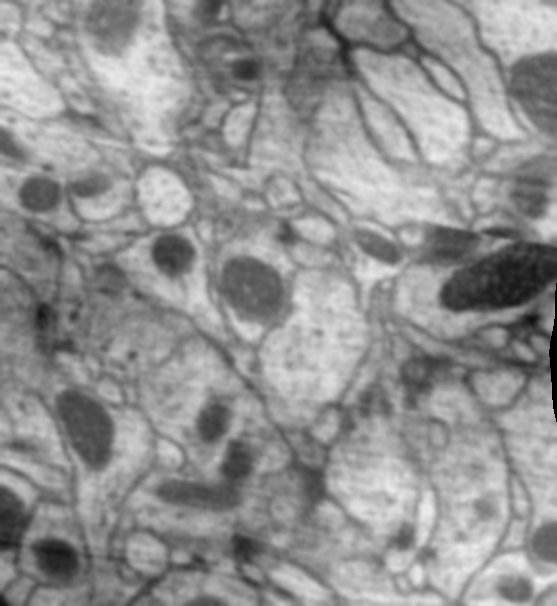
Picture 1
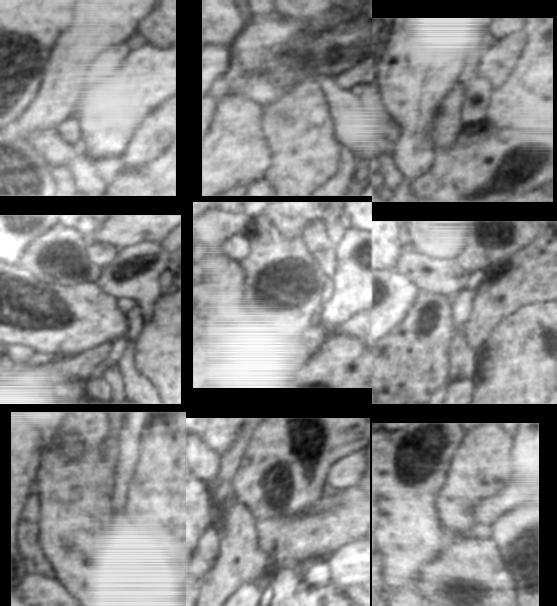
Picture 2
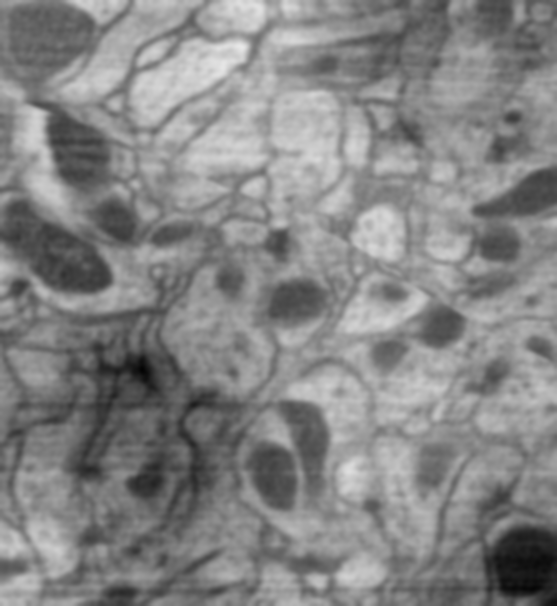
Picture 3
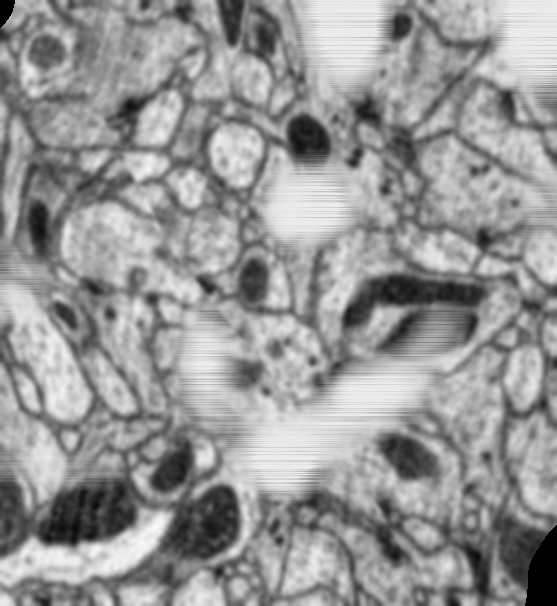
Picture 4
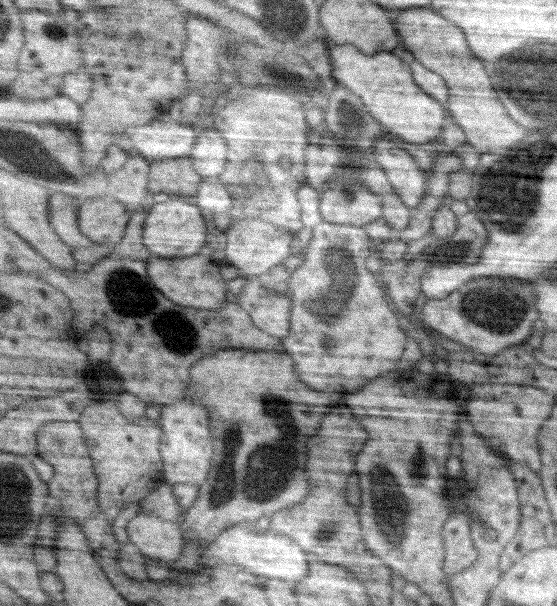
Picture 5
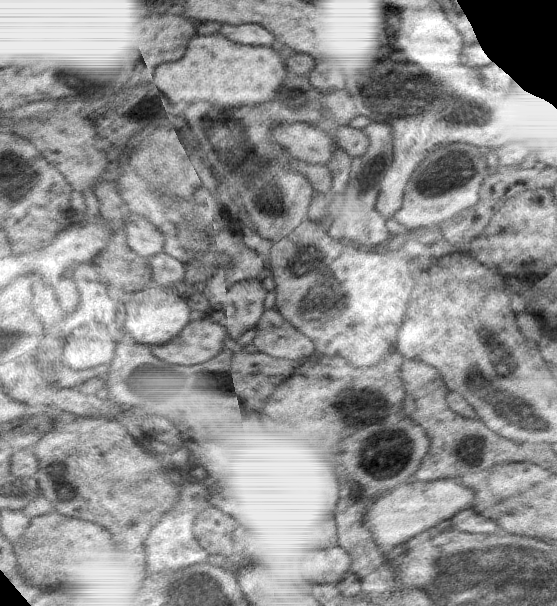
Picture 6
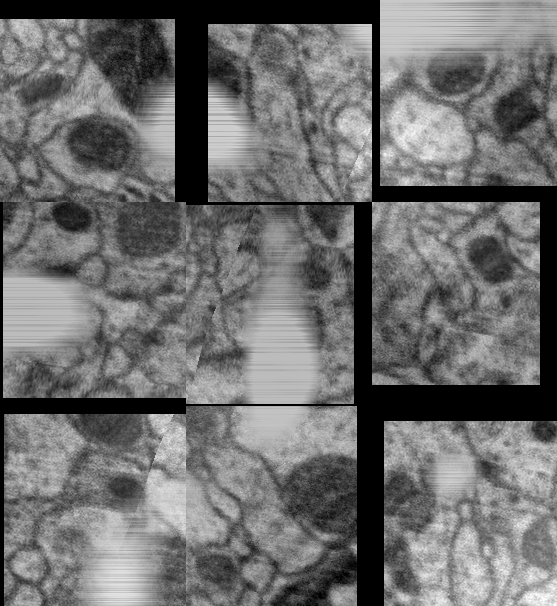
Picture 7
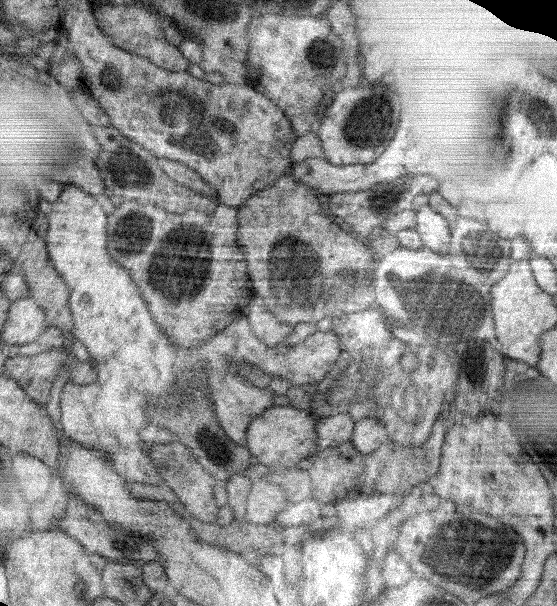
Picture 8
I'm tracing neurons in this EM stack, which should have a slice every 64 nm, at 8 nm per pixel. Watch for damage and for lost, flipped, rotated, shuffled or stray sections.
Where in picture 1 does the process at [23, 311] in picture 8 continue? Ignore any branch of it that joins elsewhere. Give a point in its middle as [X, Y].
[144, 553]

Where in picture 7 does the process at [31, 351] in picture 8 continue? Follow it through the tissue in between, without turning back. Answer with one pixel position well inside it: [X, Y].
[350, 95]

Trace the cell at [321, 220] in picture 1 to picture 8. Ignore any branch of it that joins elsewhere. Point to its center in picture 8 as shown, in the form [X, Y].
[307, 266]

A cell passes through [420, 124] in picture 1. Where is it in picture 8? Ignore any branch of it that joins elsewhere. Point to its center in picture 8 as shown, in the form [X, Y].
[523, 313]

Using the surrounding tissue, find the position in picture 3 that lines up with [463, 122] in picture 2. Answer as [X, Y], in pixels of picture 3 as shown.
[496, 137]

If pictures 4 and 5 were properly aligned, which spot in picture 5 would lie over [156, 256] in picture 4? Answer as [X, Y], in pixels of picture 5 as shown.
[262, 168]

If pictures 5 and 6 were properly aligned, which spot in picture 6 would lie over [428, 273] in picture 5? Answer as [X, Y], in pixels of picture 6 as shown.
[374, 193]

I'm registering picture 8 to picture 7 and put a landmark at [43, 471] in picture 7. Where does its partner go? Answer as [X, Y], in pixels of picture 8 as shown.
[468, 460]

